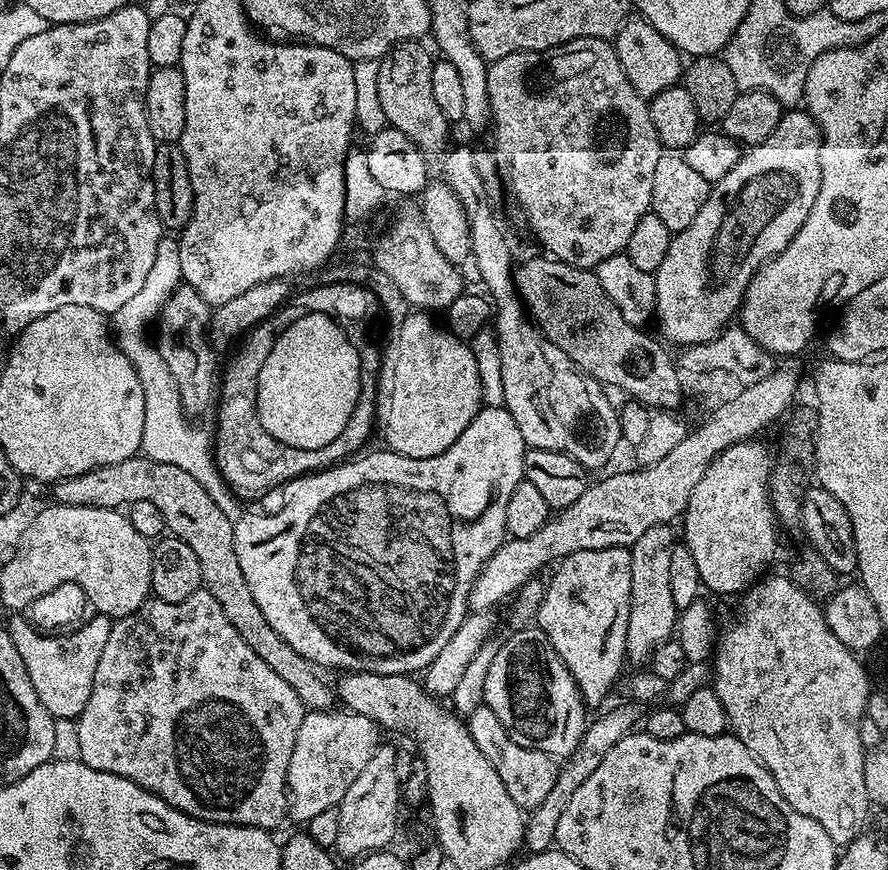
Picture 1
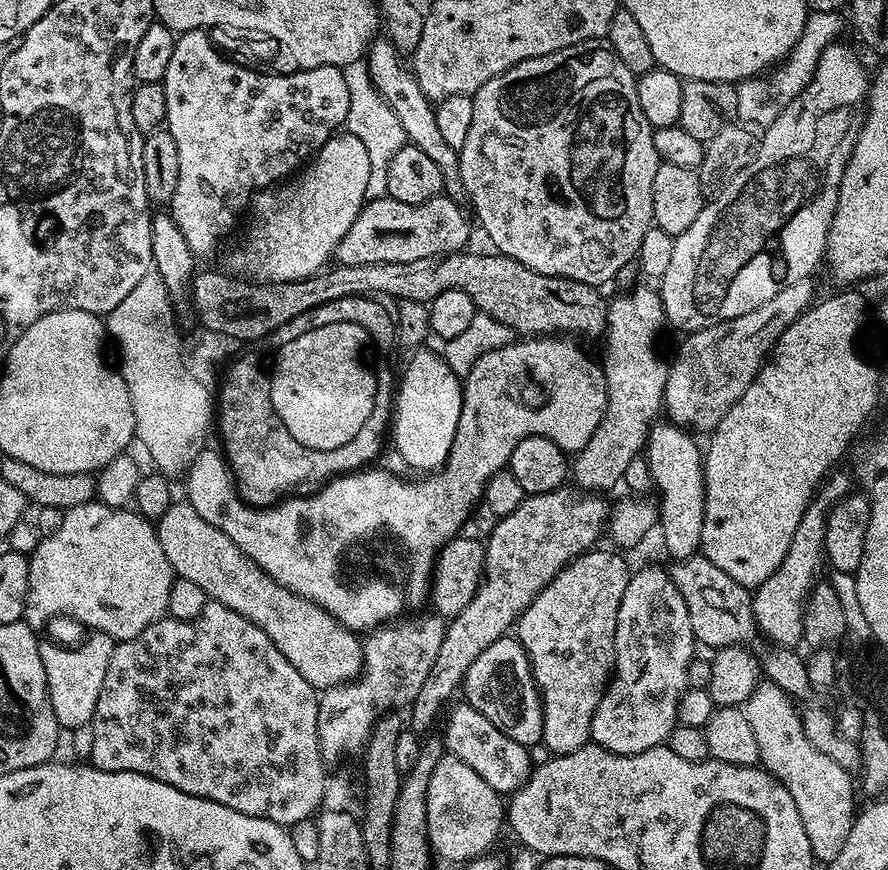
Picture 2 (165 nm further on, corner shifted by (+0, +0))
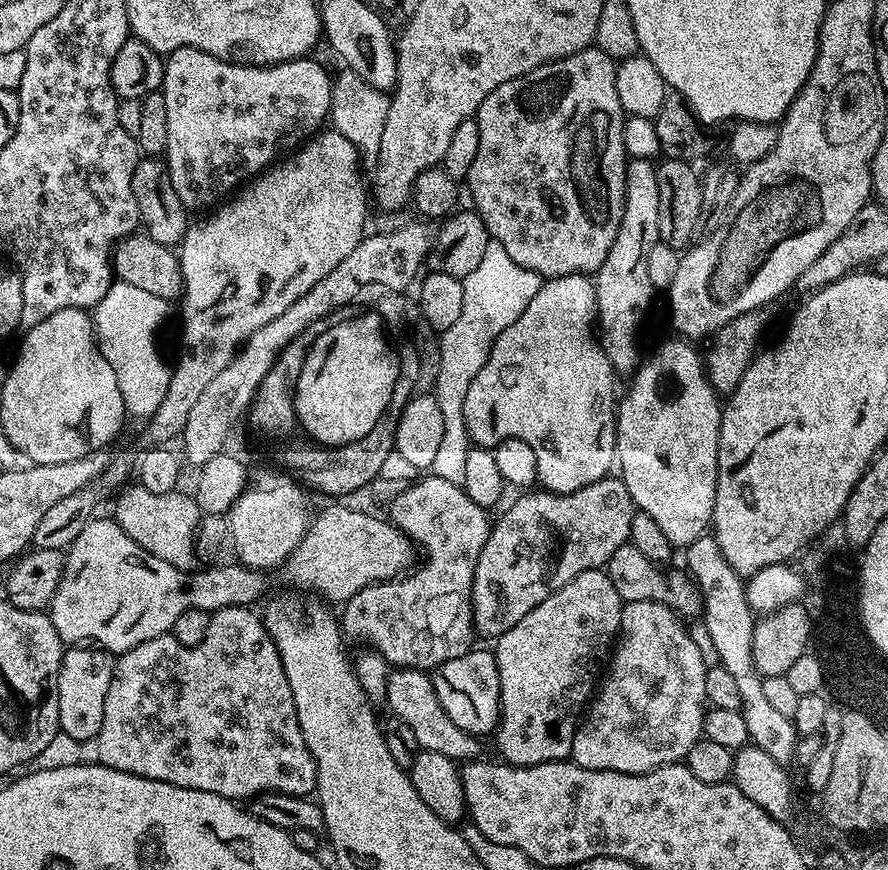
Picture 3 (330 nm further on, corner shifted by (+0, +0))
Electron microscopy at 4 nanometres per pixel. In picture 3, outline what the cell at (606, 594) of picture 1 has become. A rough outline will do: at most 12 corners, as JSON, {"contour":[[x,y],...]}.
{"contour":[[588,569],[495,637],[503,763],[571,757],[620,631]]}

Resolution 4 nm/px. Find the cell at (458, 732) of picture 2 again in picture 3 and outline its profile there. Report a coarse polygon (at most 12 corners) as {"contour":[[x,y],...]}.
{"contour":[[388,674],[386,708],[425,752],[467,762],[481,741],[454,726],[431,675]]}

